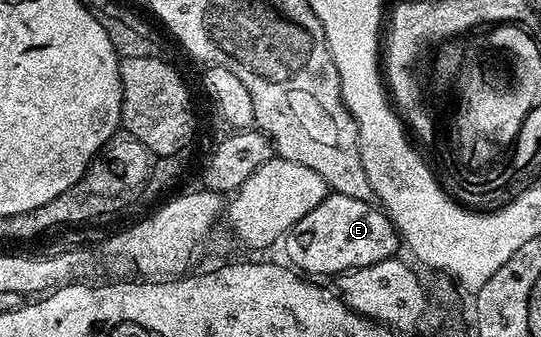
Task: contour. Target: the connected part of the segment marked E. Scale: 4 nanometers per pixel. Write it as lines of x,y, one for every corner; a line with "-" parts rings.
336,193
328,194
323,202
315,205
315,209
300,219
283,240
284,258
298,272
309,277
337,277
357,267
375,265
384,259
394,258
398,254
397,243
399,247
397,228
380,206

